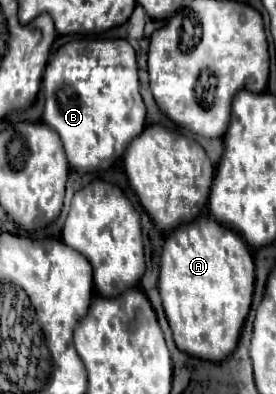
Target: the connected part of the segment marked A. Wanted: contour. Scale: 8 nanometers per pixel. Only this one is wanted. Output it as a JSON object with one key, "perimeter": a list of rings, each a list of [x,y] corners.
{"perimeter":[[[199,216],[193,222],[185,222],[185,226],[177,226],[177,230],[165,238],[159,270],[159,292],[177,348],[189,356],[211,362],[227,358],[237,346],[241,326],[251,308],[253,280],[253,258],[241,234],[233,234],[227,226],[217,226],[209,216]]]}

